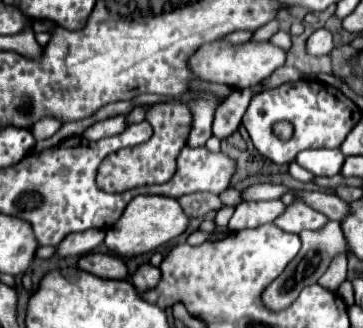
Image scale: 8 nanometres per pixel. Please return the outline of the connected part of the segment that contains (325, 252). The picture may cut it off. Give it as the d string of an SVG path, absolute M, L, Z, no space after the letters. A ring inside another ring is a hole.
M331 220L331 224L327 224L327 228L323 228L319 232L313 232L313 230L299 232L299 238L303 242L303 248L289 262L289 266L285 268L285 272L279 274L271 282L271 286L263 292L263 302L271 310L283 310L283 308L287 308L299 296L299 292L305 288L305 284L315 284L315 276L321 276L327 270L327 264L331 262L331 256L335 252L347 250L347 242L345 242L345 236L341 232L341 226L339 226L339 222L333 222L333 220Z

